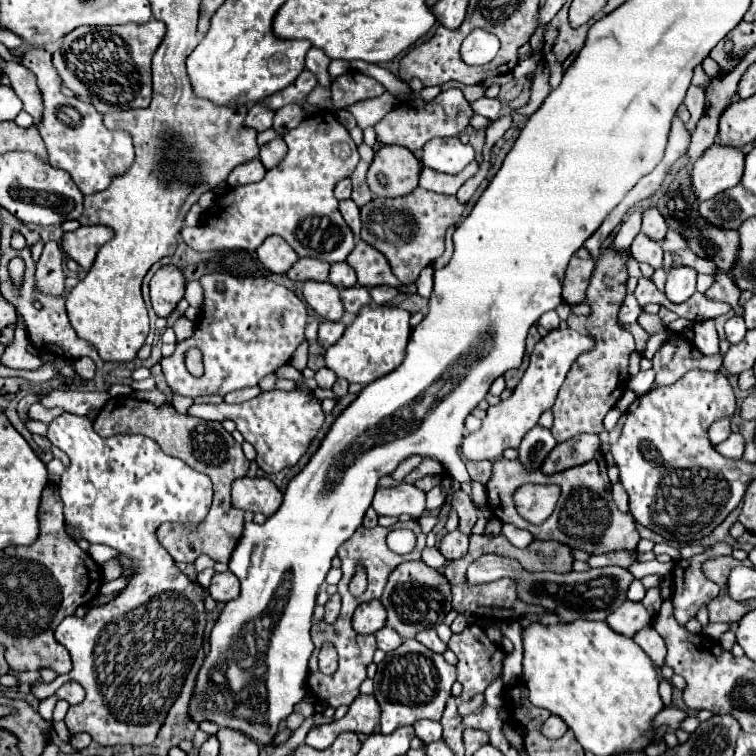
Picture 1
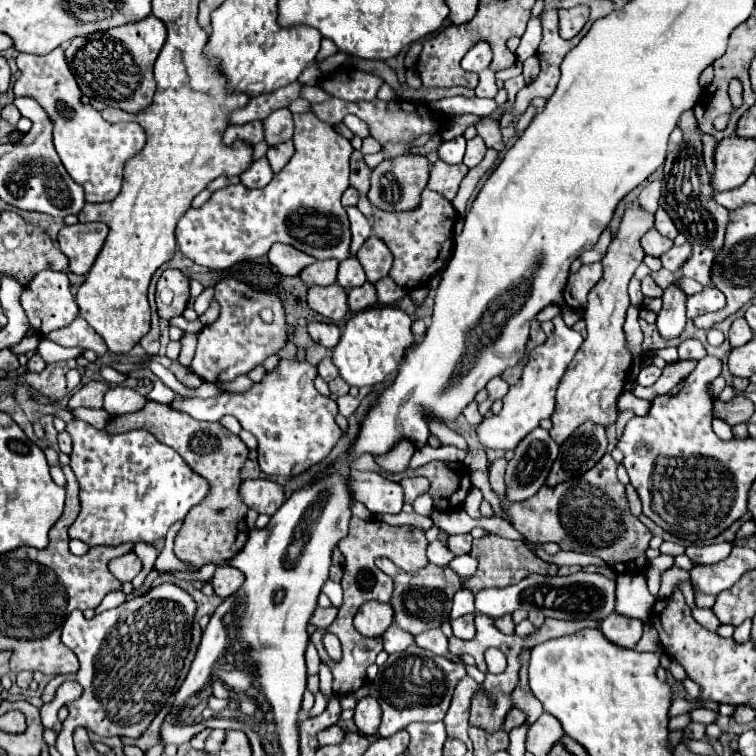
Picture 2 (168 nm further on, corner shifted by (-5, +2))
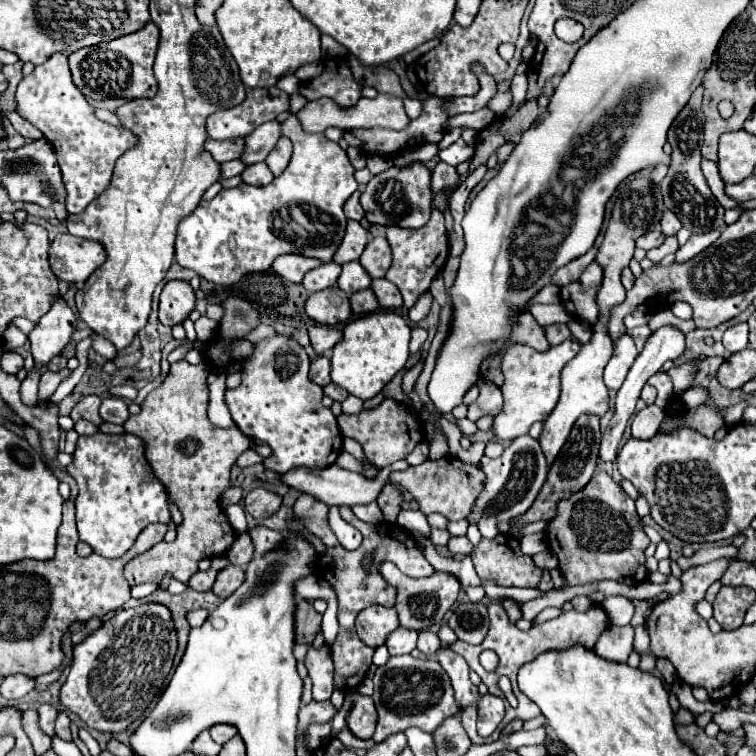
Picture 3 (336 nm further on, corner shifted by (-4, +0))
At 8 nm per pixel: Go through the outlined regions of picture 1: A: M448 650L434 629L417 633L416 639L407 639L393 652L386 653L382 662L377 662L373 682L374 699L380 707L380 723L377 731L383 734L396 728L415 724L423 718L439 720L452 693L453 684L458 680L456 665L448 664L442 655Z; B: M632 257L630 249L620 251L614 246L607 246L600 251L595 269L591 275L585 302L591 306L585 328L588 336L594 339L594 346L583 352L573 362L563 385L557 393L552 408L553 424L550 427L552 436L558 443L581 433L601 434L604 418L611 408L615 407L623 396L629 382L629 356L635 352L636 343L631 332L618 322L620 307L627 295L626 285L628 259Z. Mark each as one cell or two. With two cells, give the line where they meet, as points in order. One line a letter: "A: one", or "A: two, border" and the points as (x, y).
A: two, border (416, 639), (429, 648), (441, 655)
B: one

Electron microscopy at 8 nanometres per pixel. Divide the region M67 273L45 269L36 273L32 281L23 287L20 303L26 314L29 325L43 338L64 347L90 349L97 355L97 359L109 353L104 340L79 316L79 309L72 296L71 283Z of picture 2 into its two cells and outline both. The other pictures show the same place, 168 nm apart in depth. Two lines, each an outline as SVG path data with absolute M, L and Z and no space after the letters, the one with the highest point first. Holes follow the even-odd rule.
M45 269L40 271L40 273L36 273L33 280L23 287L22 294L20 295L22 309L24 309L24 313L29 320L29 325L40 336L68 326L79 315L75 297L70 292L71 283L68 279L67 273Z
M79 315L68 326L53 330L53 332L43 335L43 338L64 347L93 350L97 359L109 353L108 347L101 336Z

